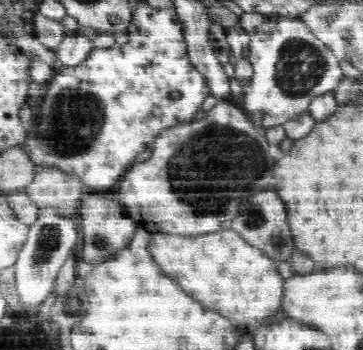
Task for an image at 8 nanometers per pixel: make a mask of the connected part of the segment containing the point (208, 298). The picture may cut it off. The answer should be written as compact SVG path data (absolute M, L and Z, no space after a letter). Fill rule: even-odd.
M221 228L217 232L194 236L156 231L147 238L147 250L162 272L178 281L186 294L194 294L194 298L198 298L206 308L221 311L228 318L238 320L238 323L251 322L254 324L254 321L266 319L266 316L279 310L283 278L280 276L275 262L262 250L251 246L234 230Z

